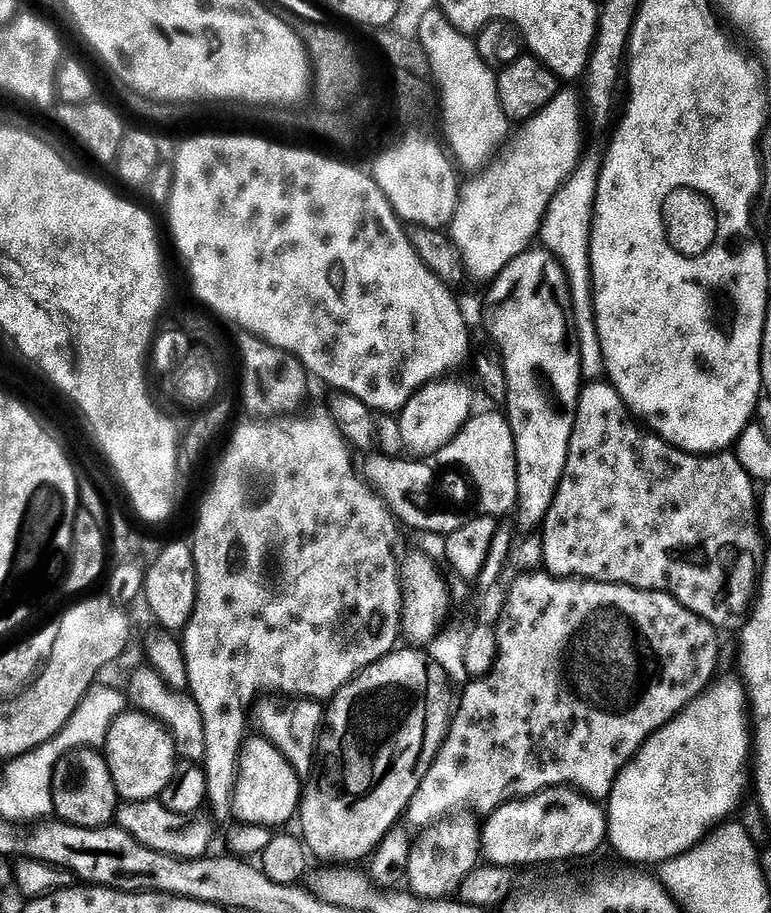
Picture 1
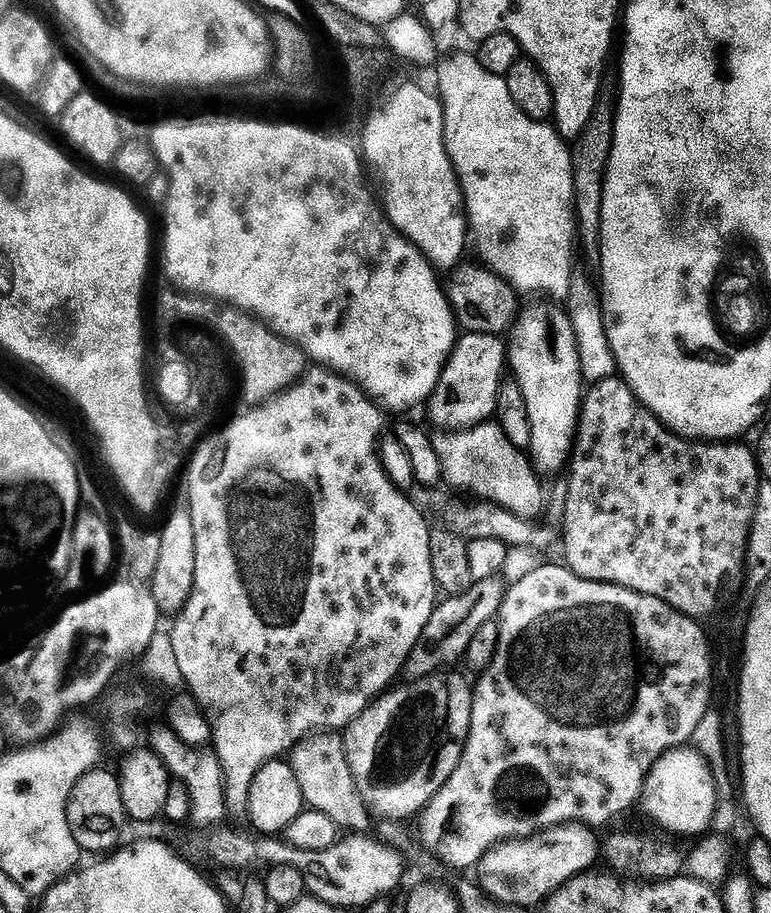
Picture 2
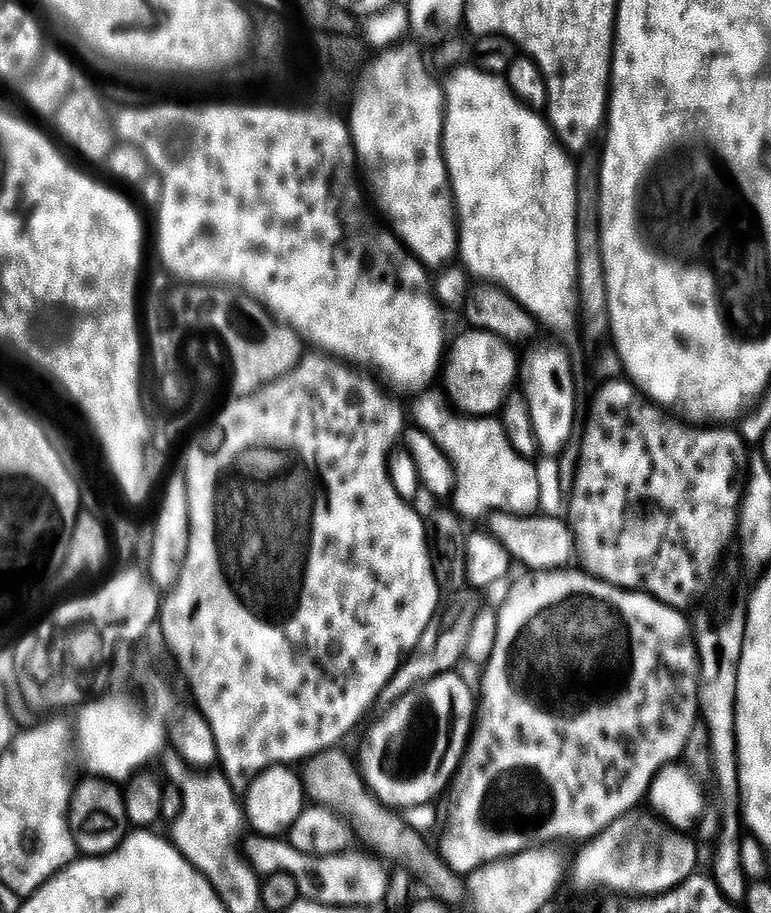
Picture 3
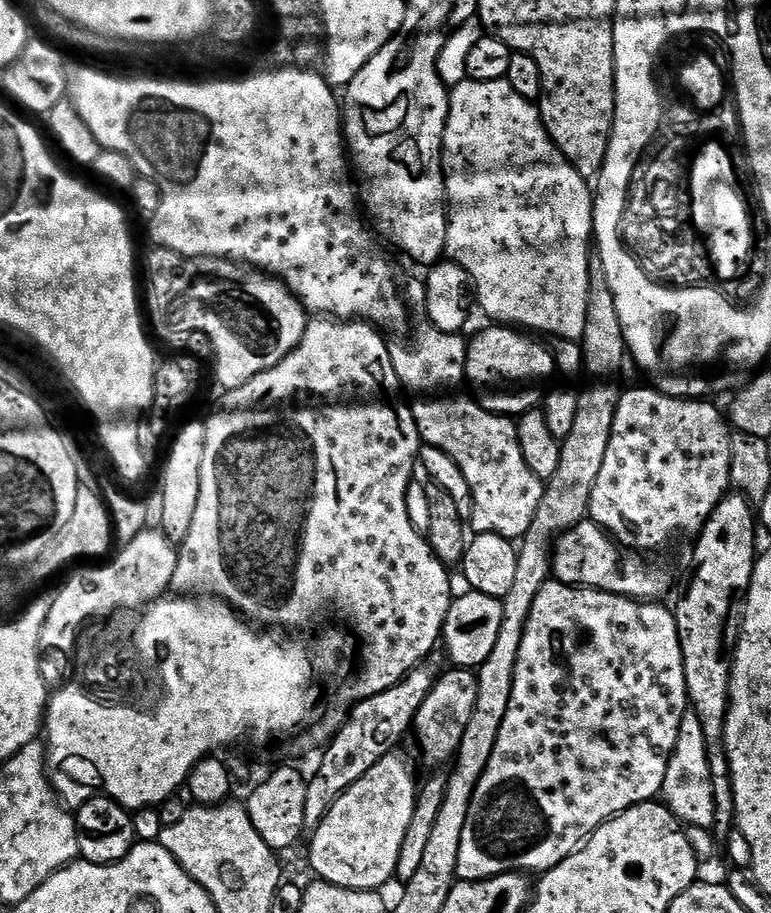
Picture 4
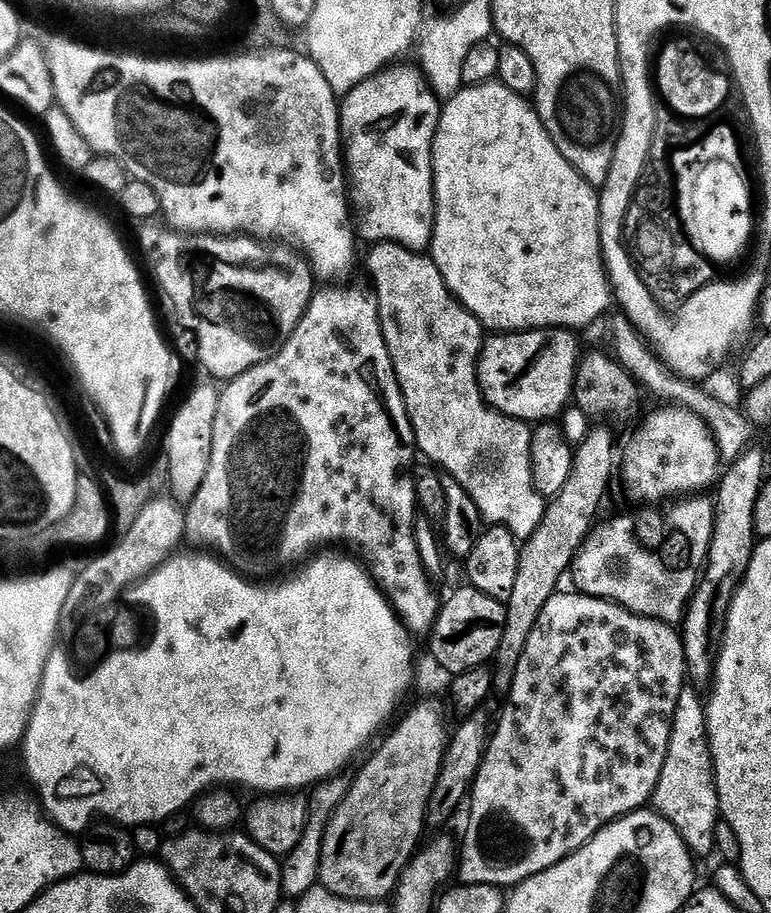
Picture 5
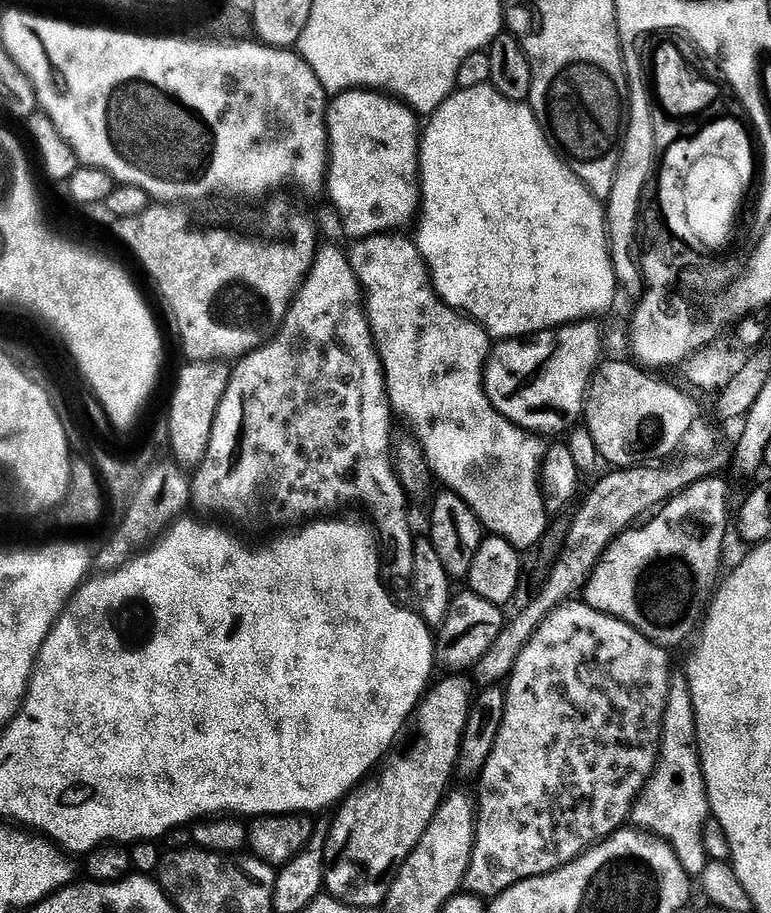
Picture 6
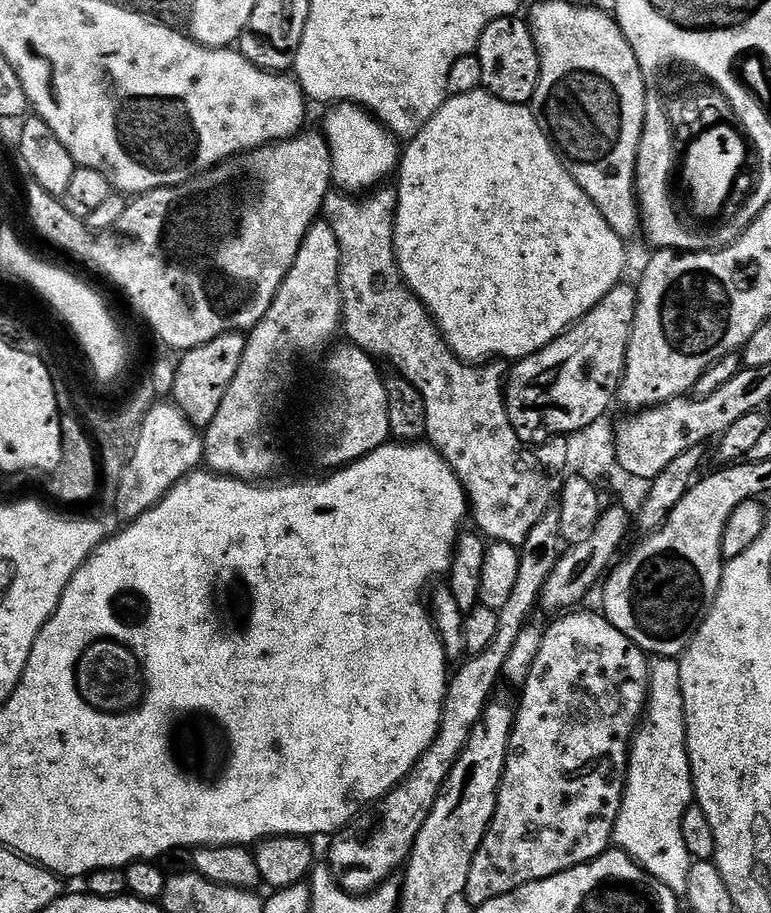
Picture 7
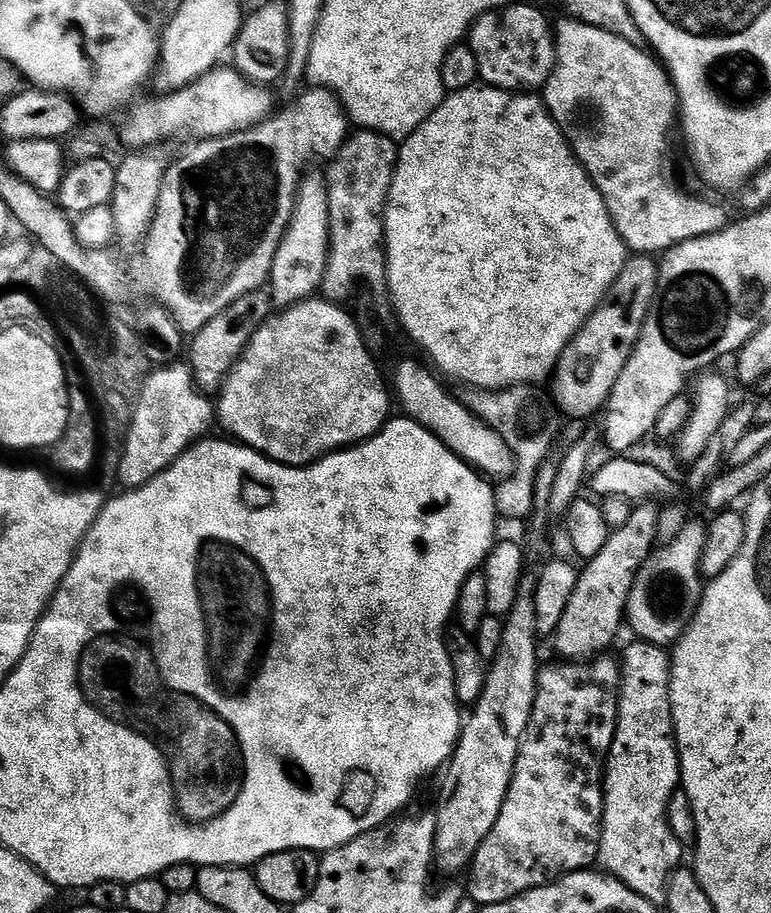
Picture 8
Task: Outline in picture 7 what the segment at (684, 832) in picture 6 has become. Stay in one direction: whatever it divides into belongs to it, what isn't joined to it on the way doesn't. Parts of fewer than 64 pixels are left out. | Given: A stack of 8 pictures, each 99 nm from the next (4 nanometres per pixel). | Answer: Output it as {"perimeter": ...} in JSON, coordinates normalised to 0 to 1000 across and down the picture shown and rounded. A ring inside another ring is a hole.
{"perimeter":[[[851,721],[844,724],[843,735],[840,738],[840,769],[838,779],[833,785],[833,792],[825,798],[825,805],[820,808],[820,818],[815,826],[815,853],[809,861],[809,880],[804,889],[799,893],[799,905],[796,908],[796,924],[803,932],[811,933],[818,938],[831,951],[835,951],[848,962],[853,962],[869,975],[878,979],[886,978],[892,970],[892,958],[900,945],[900,938],[892,934],[892,924],[887,921],[887,911],[882,906],[887,903],[887,888],[896,882],[900,876],[900,864],[898,861],[898,840],[892,834],[892,800],[887,795],[887,768],[882,760],[882,729],[872,721]]]}

